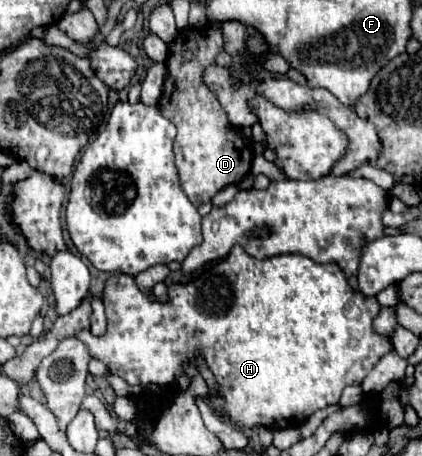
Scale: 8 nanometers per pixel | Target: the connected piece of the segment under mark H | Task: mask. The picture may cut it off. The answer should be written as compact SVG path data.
M235 245L231 249L231 253L205 267L201 271L201 275L187 283L187 285L173 285L169 287L169 303L159 303L155 297L149 297L145 293L141 293L141 289L137 287L135 279L131 275L123 275L123 273L117 273L117 275L111 275L107 279L107 285L105 285L105 291L103 291L103 303L105 303L105 313L107 313L107 333L103 337L95 337L91 335L89 331L79 331L77 337L89 347L91 355L99 361L103 361L105 365L109 365L111 373L119 375L121 379L125 379L129 385L149 385L149 383L157 383L165 389L169 389L173 385L173 379L177 373L181 373L181 367L183 367L183 359L193 359L195 353L201 353L205 357L205 361L209 363L217 383L219 383L219 397L211 399L215 409L227 413L235 423L243 425L243 427L257 427L257 425L263 425L263 427L273 427L273 429L285 429L285 427L299 427L303 421L307 421L307 417L311 417L311 413L315 413L317 409L325 409L327 405L333 405L339 401L341 397L341 391L347 387L347 385L353 385L355 381L363 381L363 377L373 369L373 365L393 349L391 341L379 333L375 333L373 329L373 319L379 315L381 311L381 305L377 303L375 297L365 297L361 299L361 293L355 291L343 269L337 265L337 263L317 263L305 255L297 255L297 253L285 253L285 255L275 255L275 257L269 257L269 259L255 259L251 255L247 255L243 251L241 245Z

